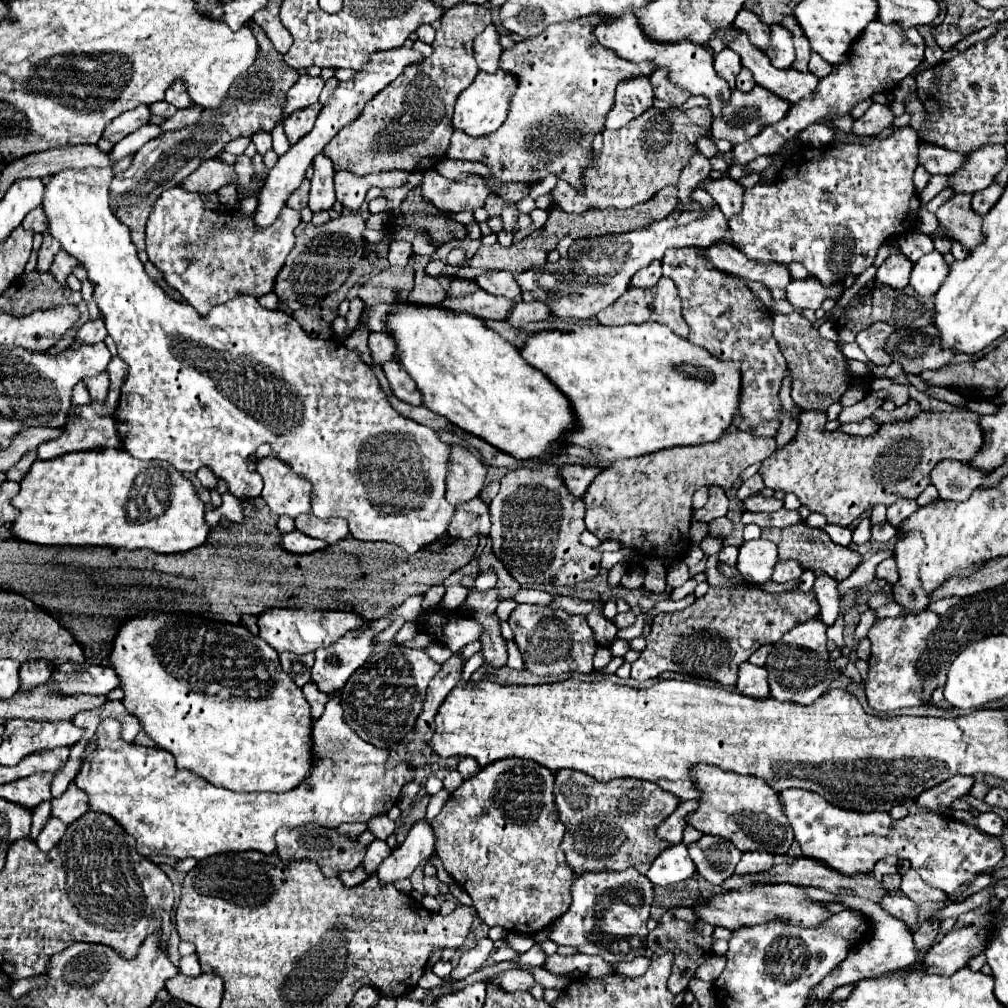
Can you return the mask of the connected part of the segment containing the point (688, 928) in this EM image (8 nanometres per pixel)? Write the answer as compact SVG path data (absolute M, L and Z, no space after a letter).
M672 908L670 912L666 912L666 916L662 916L660 924L648 934L648 948L654 954L664 954L664 952L672 952L674 954L674 964L672 964L672 974L668 978L668 988L674 994L680 994L682 990L688 988L690 978L694 976L694 970L712 956L712 942L714 938L704 938L696 932L696 922L698 916L692 908Z

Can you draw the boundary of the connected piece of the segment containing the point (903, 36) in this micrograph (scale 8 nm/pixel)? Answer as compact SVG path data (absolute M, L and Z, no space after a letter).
M872 22L860 40L852 46L850 60L832 68L832 72L820 80L818 90L814 92L812 100L800 100L794 104L788 114L772 126L766 126L758 136L750 138L748 142L736 144L732 148L732 164L748 164L756 160L758 156L764 154L776 154L786 142L790 142L798 132L808 128L814 122L822 122L834 112L836 116L850 114L850 108L856 102L862 102L870 98L876 92L890 92L894 86L898 86L922 60L924 60L924 40L918 34L916 28L902 30L898 24L882 24L882 22Z

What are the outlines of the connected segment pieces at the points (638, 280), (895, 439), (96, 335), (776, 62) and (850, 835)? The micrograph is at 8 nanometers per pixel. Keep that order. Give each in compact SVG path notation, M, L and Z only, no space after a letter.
M654 260L654 264L650 264L648 268L642 268L634 278L632 278L632 284L630 286L636 286L636 288L650 288L658 282L658 278L662 276L662 262L660 260Z
M802 412L796 436L774 456L768 456L760 474L772 490L792 492L810 512L824 514L828 524L850 526L876 504L890 506L896 498L916 500L930 486L930 472L942 460L968 462L982 446L978 412L920 412L908 422L882 424L872 436L850 436L824 428L824 412Z
M98 318L96 322L86 322L84 326L80 326L80 330L74 334L74 342L70 342L68 344L68 348L78 348L78 346L82 346L82 344L98 344L98 342L102 342L104 338L108 336L108 332L106 332L106 326L104 326L104 322Z
M774 24L770 28L770 48L768 48L768 58L772 66L780 70L788 70L794 62L794 46L792 46L792 34L784 28Z
M794 788L780 792L780 798L802 854L812 860L822 860L822 864L848 876L870 874L874 864L882 858L898 856L902 861L908 860L926 884L940 888L946 894L954 894L980 872L994 870L1004 856L1004 844L998 836L982 834L974 826L952 816L946 818L934 816L934 812L918 812L892 820L888 812L864 814L842 810L826 804L816 792Z

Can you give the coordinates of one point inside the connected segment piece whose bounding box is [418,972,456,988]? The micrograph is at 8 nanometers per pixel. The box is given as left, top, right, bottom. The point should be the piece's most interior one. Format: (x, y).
(428, 980)

